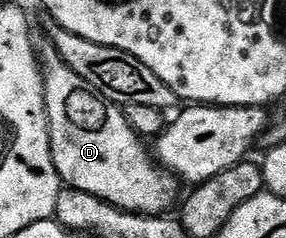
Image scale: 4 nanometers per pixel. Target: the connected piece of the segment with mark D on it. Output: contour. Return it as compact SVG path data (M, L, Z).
M51 44L38 50L44 71L44 103L54 168L65 187L98 196L130 214L164 216L176 202L177 179L169 174L146 147L145 139L130 128L123 109L96 93L71 70Z

